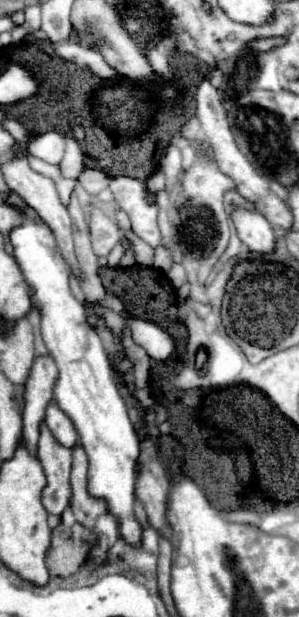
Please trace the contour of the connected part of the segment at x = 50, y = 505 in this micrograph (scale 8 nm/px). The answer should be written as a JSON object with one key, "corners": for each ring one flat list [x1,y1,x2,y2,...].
{"corners":[[41,425,41,437,39,437,39,453,37,453,45,477,47,487,43,489,43,507,47,513,61,517,67,505,71,503,71,449,59,445,53,435,49,433,47,425]]}

